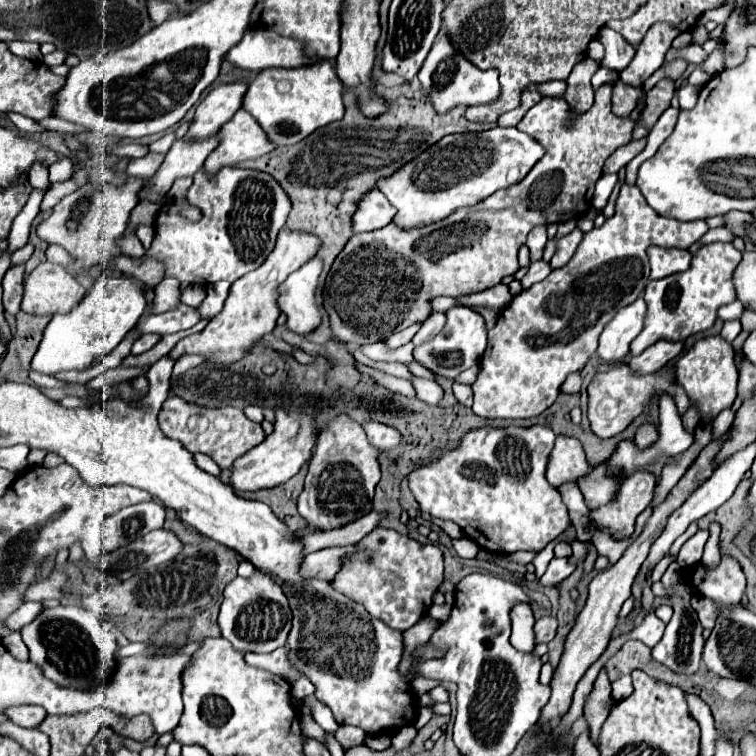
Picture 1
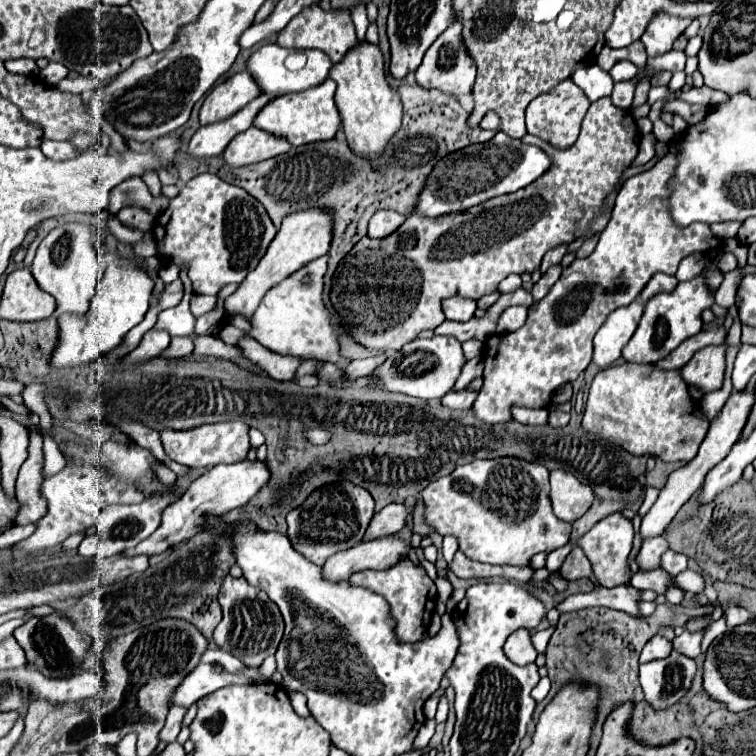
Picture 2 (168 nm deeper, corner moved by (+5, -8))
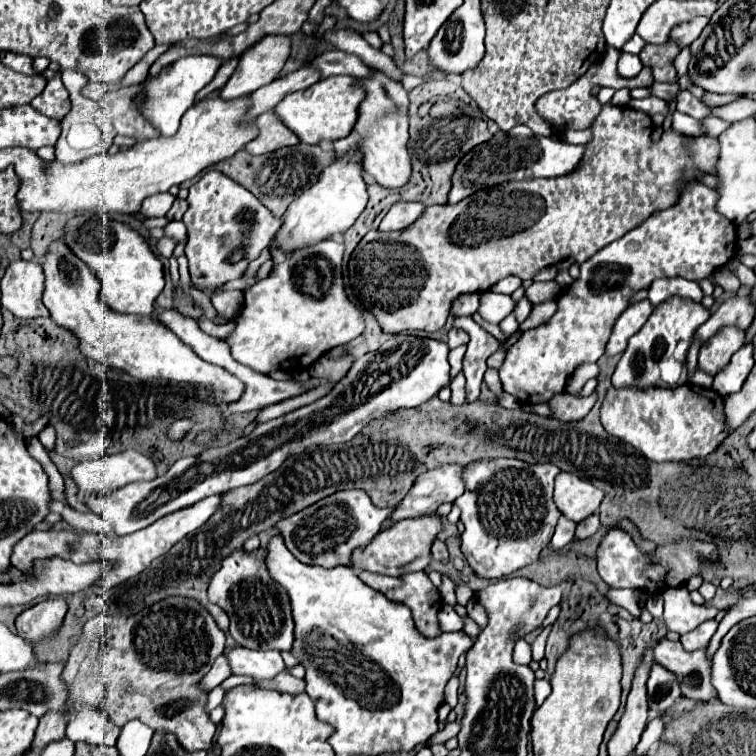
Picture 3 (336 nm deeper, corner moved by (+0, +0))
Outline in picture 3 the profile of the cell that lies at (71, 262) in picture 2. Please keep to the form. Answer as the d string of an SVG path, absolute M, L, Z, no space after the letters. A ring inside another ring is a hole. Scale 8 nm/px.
M57 239L53 247L47 249L43 273L43 303L57 325L71 329L79 337L81 351L85 357L97 359L107 367L121 369L139 381L163 379L207 387L211 389L209 401L213 403L231 403L241 397L243 383L235 375L223 371L223 367L201 361L201 357L189 345L185 345L181 339L177 339L177 335L173 335L173 331L155 323L151 317L121 315L103 305L97 275L89 269L89 265L77 259L73 251L69 251L63 239Z

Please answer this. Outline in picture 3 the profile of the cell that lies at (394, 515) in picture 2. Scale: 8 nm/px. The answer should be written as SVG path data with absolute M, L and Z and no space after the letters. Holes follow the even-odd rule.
M445 465L443 469L433 469L417 477L413 489L391 513L391 521L415 519L421 515L431 515L443 503L453 503L463 495L465 485L461 481L461 465Z

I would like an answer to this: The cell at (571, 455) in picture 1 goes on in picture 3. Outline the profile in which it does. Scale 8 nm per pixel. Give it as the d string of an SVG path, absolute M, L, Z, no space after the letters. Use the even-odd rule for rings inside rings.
M561 471L555 477L555 503L559 511L575 523L593 515L599 509L601 499L603 499L601 489L593 487L589 481L573 473Z

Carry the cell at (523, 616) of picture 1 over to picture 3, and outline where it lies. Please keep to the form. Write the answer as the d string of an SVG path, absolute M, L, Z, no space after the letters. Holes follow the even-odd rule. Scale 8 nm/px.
M519 639L515 643L515 651L513 651L513 659L515 663L523 663L523 665L529 665L533 659L531 659L531 645L525 641L525 639Z

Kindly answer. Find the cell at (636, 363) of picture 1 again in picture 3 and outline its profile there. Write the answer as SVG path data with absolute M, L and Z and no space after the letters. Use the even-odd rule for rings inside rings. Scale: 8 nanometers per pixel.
M733 297L725 301L693 335L693 341L705 343L721 327L737 327L745 331L755 317L755 307L749 303L749 297Z

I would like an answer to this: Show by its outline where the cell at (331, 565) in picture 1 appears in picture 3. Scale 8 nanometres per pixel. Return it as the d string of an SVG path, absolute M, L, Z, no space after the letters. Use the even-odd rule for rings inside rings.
M431 515L397 521L389 529L379 531L375 539L371 539L365 547L361 547L361 551L353 551L353 567L367 569L381 575L393 575L393 577L405 575L409 571L421 571L431 561L431 543L439 531L441 531L441 523L437 517Z

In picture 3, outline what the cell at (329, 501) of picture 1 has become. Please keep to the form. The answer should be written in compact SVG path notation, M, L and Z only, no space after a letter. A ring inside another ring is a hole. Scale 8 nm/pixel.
M347 489L337 491L307 509L291 515L277 523L287 549L307 565L321 565L321 567L335 567L335 565L349 565L351 551L355 547L363 547L369 543L377 531L381 531L381 523L391 515L389 509L381 509L373 505L369 495L361 489Z

